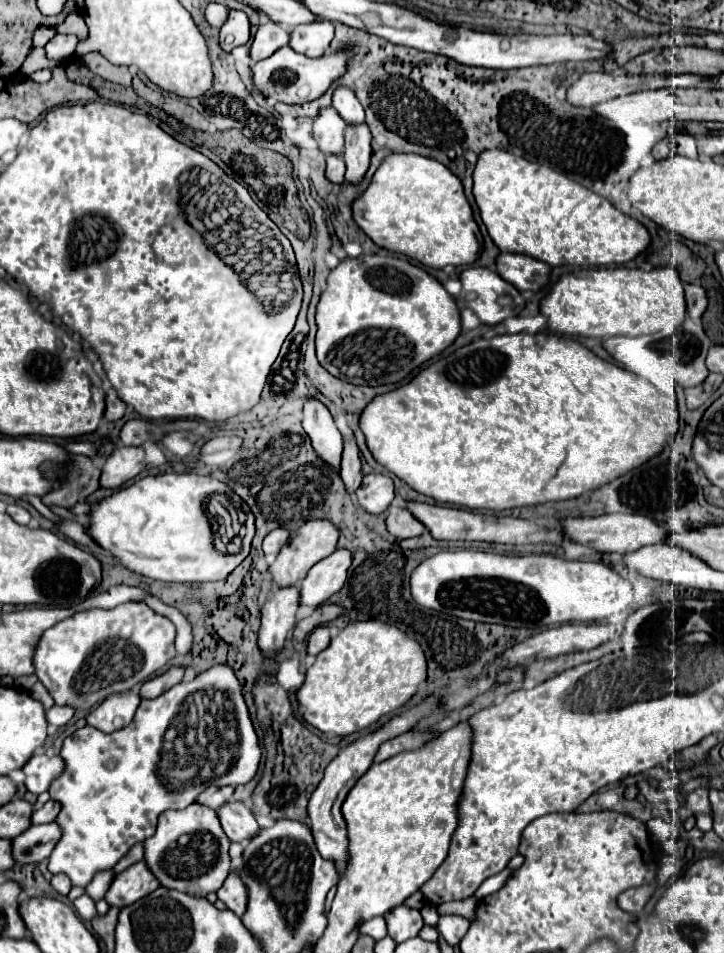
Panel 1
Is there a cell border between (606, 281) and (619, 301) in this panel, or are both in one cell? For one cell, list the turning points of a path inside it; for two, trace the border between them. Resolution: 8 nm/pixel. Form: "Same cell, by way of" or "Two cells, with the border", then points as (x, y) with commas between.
Same cell, by way of (612, 303)

